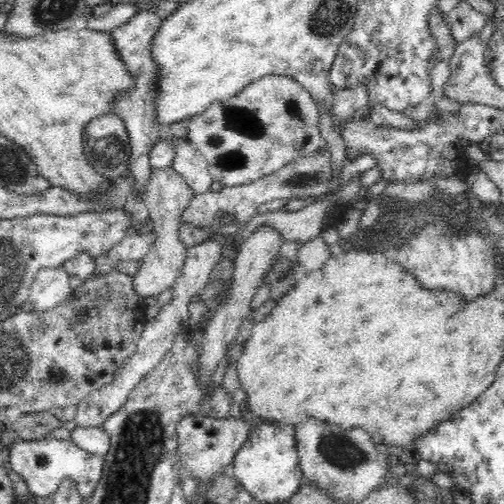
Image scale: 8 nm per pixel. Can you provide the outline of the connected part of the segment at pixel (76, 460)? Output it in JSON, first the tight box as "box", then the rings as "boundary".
{"box":[9,437,104,499],"boundary":[[[55,437],[37,441],[19,440],[14,442],[9,450],[11,470],[19,474],[26,482],[30,494],[44,499],[58,492],[64,480],[73,480],[83,498],[92,496],[102,476],[103,458],[104,456],[83,450],[72,440],[58,440]]]}

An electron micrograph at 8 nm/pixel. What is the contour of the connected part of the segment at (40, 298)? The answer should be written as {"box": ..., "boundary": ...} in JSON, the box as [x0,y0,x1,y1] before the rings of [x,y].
{"box":[29,267,73,311],"boundary":[[[63,267],[39,270],[32,283],[29,300],[34,311],[52,310],[65,302],[73,289],[70,274]]]}

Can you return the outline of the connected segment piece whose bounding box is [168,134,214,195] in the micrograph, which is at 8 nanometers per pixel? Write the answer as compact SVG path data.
M169 135L173 140L176 150L176 158L171 167L186 181L195 195L210 191L210 185L214 181L211 177L208 162L196 147L187 139L176 138Z

